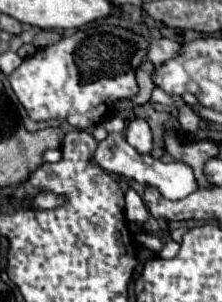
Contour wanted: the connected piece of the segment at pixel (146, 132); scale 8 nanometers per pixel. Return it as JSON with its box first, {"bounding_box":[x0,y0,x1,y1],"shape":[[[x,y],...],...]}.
{"bounding_box":[126,118,152,154],"shape":[[[134,118],[126,126],[126,140],[130,146],[134,146],[140,154],[150,154],[152,152],[152,132],[146,120]]]}

